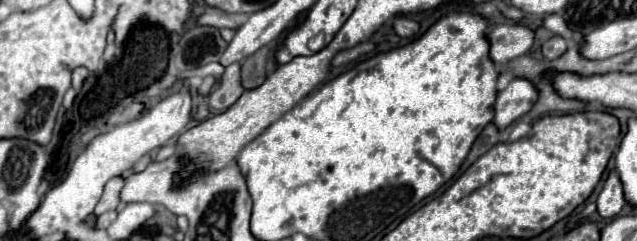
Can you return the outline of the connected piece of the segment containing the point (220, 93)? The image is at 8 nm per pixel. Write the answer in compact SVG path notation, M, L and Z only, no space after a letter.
M233 63L219 77L219 85L211 93L209 107L213 111L225 111L229 105L233 105L237 101L237 97L241 93L243 93L243 85L241 85L241 65L239 63Z

